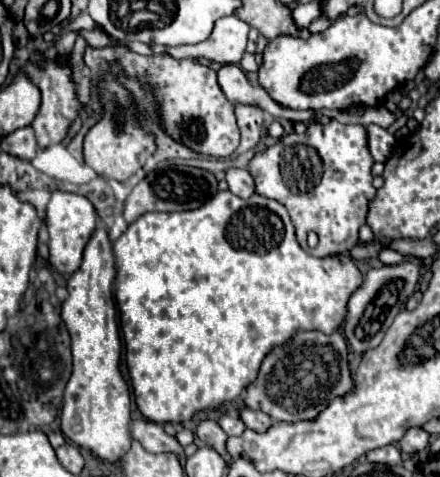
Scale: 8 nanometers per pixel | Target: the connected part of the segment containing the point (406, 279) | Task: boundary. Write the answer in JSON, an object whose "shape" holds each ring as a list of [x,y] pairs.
{"shape":[[[403,261],[399,265],[383,265],[379,269],[371,269],[365,275],[365,283],[349,299],[347,319],[343,327],[343,333],[355,351],[367,351],[381,343],[395,315],[405,307],[405,301],[415,291],[419,281],[419,271],[421,271],[421,265],[413,261]]]}

